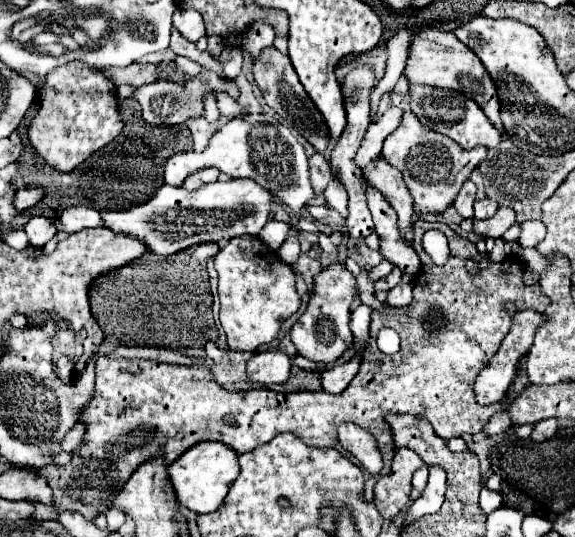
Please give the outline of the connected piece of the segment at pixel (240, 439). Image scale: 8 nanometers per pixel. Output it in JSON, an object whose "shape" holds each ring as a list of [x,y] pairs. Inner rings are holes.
{"shape":[[[416,220],[414,222],[414,246],[416,250],[422,248],[422,234],[430,228],[436,228],[446,234],[450,244],[450,258],[444,266],[432,264],[430,256],[424,252],[424,272],[416,276],[414,282],[414,300],[404,308],[392,308],[386,306],[384,310],[372,310],[372,324],[370,324],[370,350],[366,348],[360,370],[354,376],[352,384],[342,394],[330,394],[324,390],[318,392],[292,392],[292,394],[278,394],[266,388],[248,390],[248,392],[228,392],[220,384],[212,380],[212,372],[208,366],[176,366],[176,364],[162,364],[152,360],[124,360],[124,358],[108,358],[100,356],[96,362],[96,390],[90,400],[80,410],[78,420],[86,424],[86,434],[82,444],[72,452],[72,458],[66,466],[44,466],[38,470],[38,476],[46,478],[48,486],[54,492],[54,506],[48,508],[36,500],[34,512],[30,518],[34,520],[58,520],[60,512],[80,512],[86,520],[94,520],[98,514],[108,510],[108,504],[112,502],[114,494],[120,492],[124,482],[142,466],[144,462],[162,456],[164,464],[172,464],[176,458],[182,456],[188,448],[192,448],[198,442],[204,440],[216,440],[226,444],[238,454],[250,452],[256,446],[262,446],[270,442],[278,432],[290,432],[298,436],[304,444],[324,448],[334,448],[336,428],[340,422],[352,422],[362,428],[366,428],[378,442],[378,450],[382,452],[384,460],[384,474],[388,472],[392,458],[394,458],[394,442],[388,440],[388,424],[384,422],[384,416],[388,412],[398,414],[414,414],[424,416],[434,426],[436,434],[444,440],[460,436],[460,434],[476,434],[484,428],[484,424],[494,416],[496,412],[508,410],[508,404],[522,392],[522,388],[528,386],[526,376],[526,358],[522,358],[518,366],[518,376],[508,392],[508,396],[500,404],[492,404],[490,408],[482,408],[474,400],[474,376],[478,376],[480,368],[484,368],[484,362],[494,356],[498,350],[498,344],[504,340],[506,332],[510,330],[510,314],[502,308],[506,300],[514,302],[516,308],[532,308],[536,312],[546,310],[546,296],[542,296],[536,286],[526,286],[522,282],[520,262],[500,262],[492,264],[488,262],[486,254],[478,254],[476,246],[464,238],[460,238],[450,226],[440,222],[426,222]],[[472,258],[478,262],[480,272],[468,274],[466,260]],[[380,328],[392,328],[400,336],[400,350],[394,356],[386,356],[376,346],[376,334]]]}

